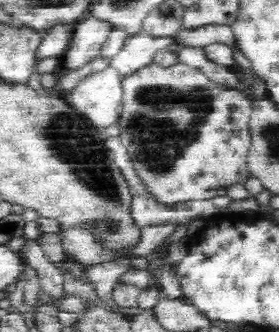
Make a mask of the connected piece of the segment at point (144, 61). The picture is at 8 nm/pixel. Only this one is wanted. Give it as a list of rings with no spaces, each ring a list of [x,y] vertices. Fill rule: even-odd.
[[[141,31],[132,36],[126,46],[109,60],[109,66],[117,70],[120,78],[124,80],[130,74],[148,66],[155,50],[173,48],[174,52],[178,52],[182,47],[184,44],[181,35],[154,38]]]

